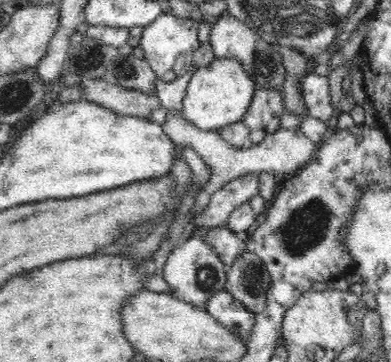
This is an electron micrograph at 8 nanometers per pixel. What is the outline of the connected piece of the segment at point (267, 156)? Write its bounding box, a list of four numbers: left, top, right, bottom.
[163,111,319,212]

